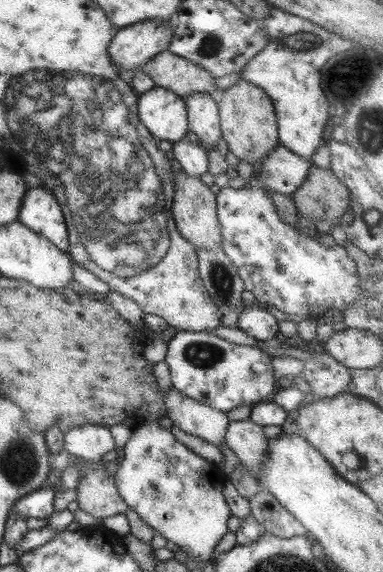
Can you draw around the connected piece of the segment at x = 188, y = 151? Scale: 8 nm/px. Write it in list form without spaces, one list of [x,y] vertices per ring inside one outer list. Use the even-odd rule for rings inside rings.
[[[186,139],[179,140],[172,143],[168,154],[179,162],[180,170],[189,176],[200,177],[207,172],[207,153],[201,145],[190,143]]]

